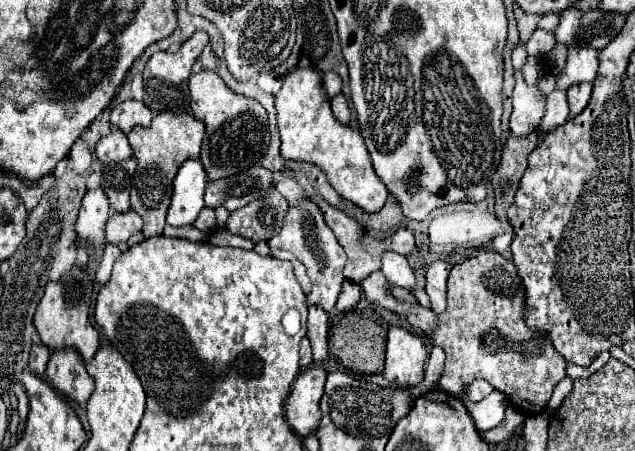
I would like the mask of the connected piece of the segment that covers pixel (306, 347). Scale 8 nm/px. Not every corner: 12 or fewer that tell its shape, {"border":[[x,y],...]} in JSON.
{"border":[[308,338],[300,340],[300,368],[312,364]]}

